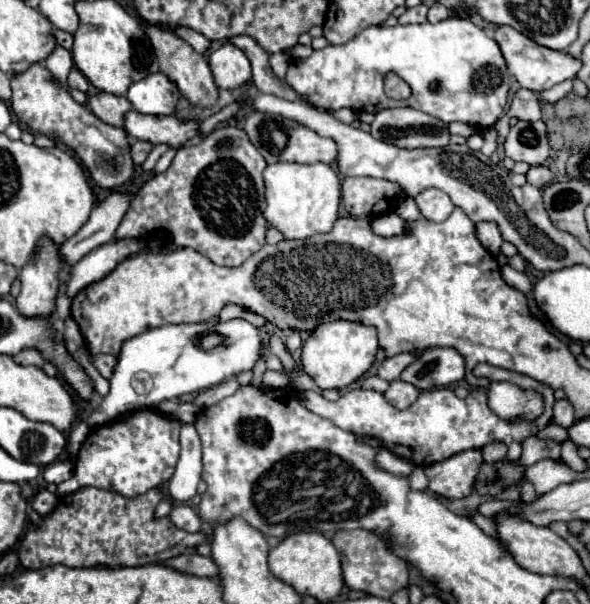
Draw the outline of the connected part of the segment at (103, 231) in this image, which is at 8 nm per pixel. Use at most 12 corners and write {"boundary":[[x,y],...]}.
{"boundary":[[110,194],[62,244],[72,266],[110,242],[132,194]]}

